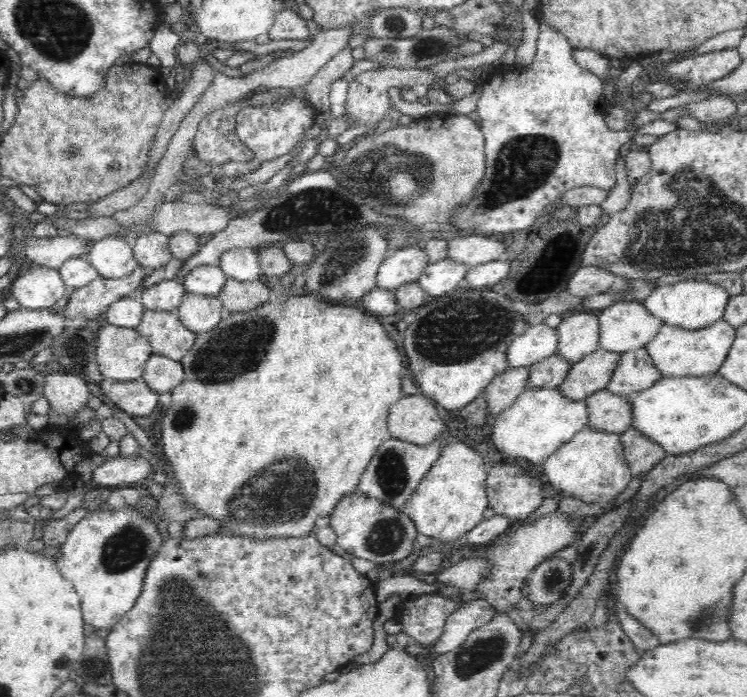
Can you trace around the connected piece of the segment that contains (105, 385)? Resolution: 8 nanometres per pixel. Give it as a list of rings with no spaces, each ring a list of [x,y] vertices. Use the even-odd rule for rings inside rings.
[[[142,377],[133,381],[105,378],[99,386],[104,396],[108,397],[118,410],[130,416],[148,416],[158,404],[159,393],[152,390]]]

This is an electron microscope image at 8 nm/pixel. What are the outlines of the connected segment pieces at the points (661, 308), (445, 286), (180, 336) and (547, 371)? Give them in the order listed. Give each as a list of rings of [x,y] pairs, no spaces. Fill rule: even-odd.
[[[703,278],[700,281],[686,279],[672,284],[672,286],[658,287],[641,303],[646,305],[648,312],[660,317],[665,325],[684,329],[702,329],[723,318],[727,302],[730,299],[731,297],[724,288]]]
[[[444,259],[435,264],[429,264],[416,281],[430,295],[431,300],[451,292],[458,286],[463,286],[466,272],[470,269],[467,265]]]
[[[177,309],[146,311],[135,330],[150,341],[154,353],[176,361],[190,352],[198,336],[180,323]]]
[[[554,354],[530,365],[530,376],[527,388],[557,388],[567,378],[568,371],[573,366],[567,357]]]

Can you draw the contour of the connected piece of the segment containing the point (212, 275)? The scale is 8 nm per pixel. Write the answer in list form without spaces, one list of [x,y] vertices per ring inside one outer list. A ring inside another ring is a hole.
[[[205,265],[192,270],[186,276],[183,286],[190,293],[218,297],[227,280],[219,266]]]

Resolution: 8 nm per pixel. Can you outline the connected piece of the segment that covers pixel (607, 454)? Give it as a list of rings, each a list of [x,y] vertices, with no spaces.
[[[588,426],[580,429],[572,440],[544,459],[541,465],[543,476],[556,492],[600,506],[613,502],[616,496],[622,494],[633,476],[623,455],[619,433]]]

